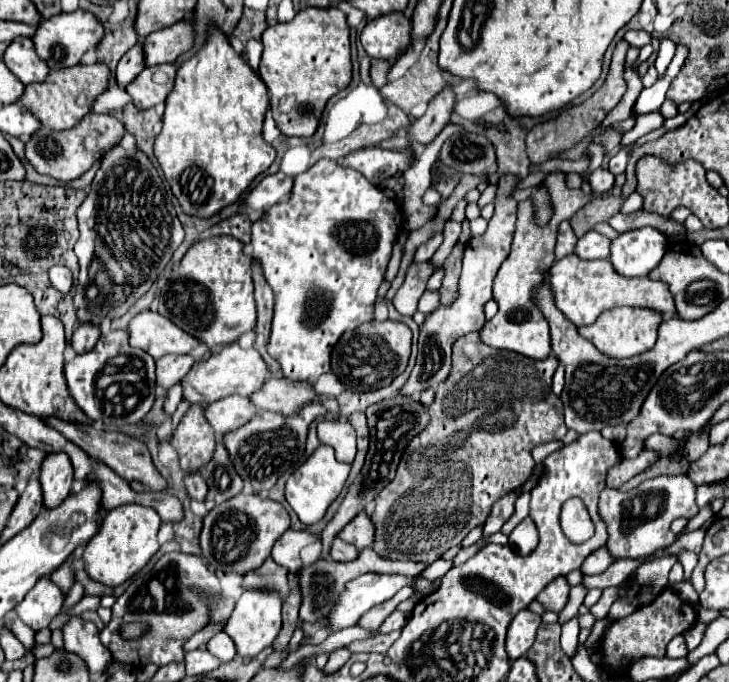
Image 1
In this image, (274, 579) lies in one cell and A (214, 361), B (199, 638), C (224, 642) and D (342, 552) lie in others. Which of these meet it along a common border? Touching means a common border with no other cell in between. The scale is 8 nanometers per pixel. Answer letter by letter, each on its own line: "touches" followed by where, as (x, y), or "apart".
A: apart
B: apart
C: apart
D: apart

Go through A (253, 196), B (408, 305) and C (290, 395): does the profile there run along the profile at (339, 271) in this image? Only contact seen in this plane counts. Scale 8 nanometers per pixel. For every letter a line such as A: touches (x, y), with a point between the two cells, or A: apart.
A: touches (286, 197)
B: apart
C: touches (296, 380)

